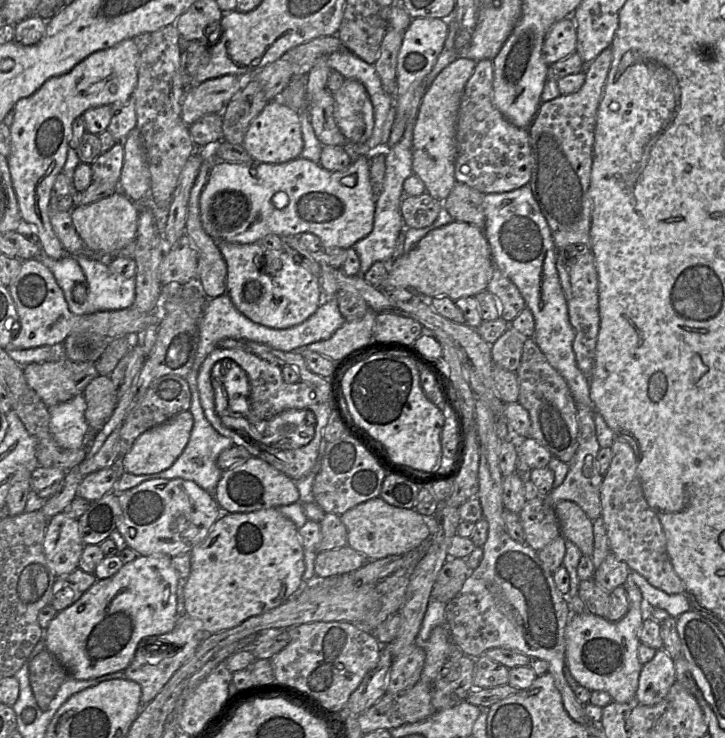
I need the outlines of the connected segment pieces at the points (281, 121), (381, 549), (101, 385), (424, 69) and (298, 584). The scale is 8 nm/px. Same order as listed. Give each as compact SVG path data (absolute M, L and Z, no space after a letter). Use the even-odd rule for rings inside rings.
M273 99L250 123L242 146L255 162L285 163L300 157L303 149L300 112L290 108L279 99Z
M380 496L362 502L341 515L348 531L348 545L369 560L403 555L417 549L430 536L430 520L415 509L392 506Z
M98 376L85 388L85 417L91 431L99 431L112 415L117 403L115 387L110 376Z
M413 18L403 32L402 44L397 55L394 96L402 96L410 88L420 85L430 73L442 52L448 34L448 20L438 18Z
M276 507L254 512L222 513L207 537L192 549L190 560L191 571L184 585L185 610L189 617L201 623L206 635L234 628L251 617L275 609L304 586L304 548L298 528Z

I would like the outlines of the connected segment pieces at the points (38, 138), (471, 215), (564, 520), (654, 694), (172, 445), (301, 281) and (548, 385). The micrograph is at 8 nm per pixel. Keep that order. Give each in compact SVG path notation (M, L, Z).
M133 39L94 52L68 73L48 79L33 95L20 99L13 108L7 157L12 186L23 223L33 226L42 252L52 259L69 255L52 229L49 208L53 184L67 159L73 122L91 108L132 98L138 82L140 54Z
M456 182L442 207L458 222L466 222L484 230L486 217L483 207L485 194Z
M562 500L554 505L561 535L573 542L583 555L592 557L594 550L593 521L578 504Z
M662 648L654 658L642 666L636 701L653 706L661 702L677 681L674 659Z
M189 410L183 411L165 423L141 434L130 451L122 458L123 471L133 475L156 474L173 465L185 449L193 428L193 416Z
M217 243L227 265L227 294L237 310L251 321L274 329L290 328L304 322L322 304L320 277L296 263L286 251L266 249L260 243Z
M533 338L523 344L520 366L516 371L519 385L517 402L529 413L530 438L545 447L553 457L570 463L578 448L576 403L564 378L549 364Z

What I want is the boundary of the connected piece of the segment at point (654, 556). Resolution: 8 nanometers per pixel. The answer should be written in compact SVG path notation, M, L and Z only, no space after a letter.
M615 437L611 463L600 488L601 517L605 524L610 551L652 586L668 594L685 593L685 584L675 572L667 552L666 536L656 513L648 505L637 469L633 448Z

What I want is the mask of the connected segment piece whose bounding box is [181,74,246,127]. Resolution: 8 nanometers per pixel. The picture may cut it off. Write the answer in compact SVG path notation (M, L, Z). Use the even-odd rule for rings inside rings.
M228 74L187 88L182 100L182 121L190 127L206 114L221 114L229 101L240 91L245 80L240 76Z

